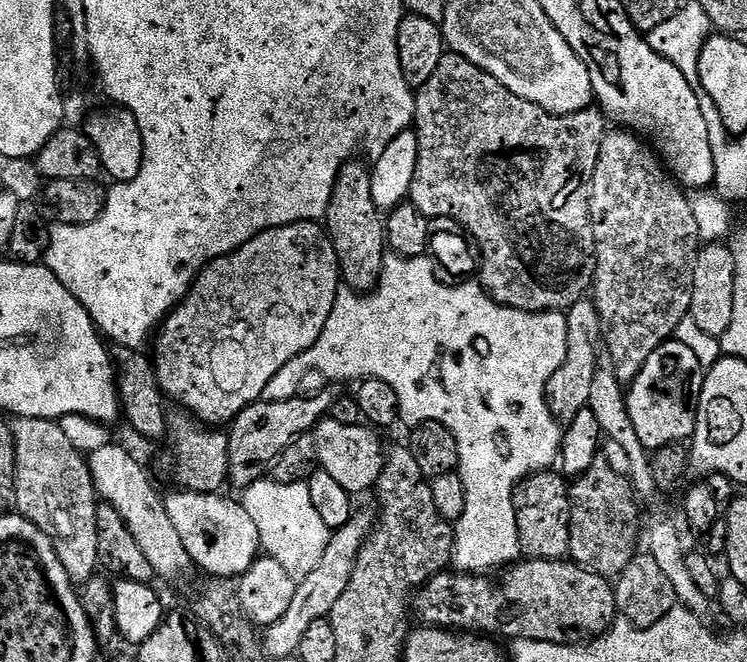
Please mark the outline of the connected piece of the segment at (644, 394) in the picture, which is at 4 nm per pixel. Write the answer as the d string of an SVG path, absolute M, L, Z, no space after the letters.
M675 338L667 340L662 346L658 346L658 350L654 350L654 354L650 354L650 358L646 358L646 362L640 368L638 378L626 392L630 422L634 422L638 442L642 442L644 448L655 450L671 444L691 441L693 434L696 433L698 406L700 405L705 375L706 369L699 364L694 351Z

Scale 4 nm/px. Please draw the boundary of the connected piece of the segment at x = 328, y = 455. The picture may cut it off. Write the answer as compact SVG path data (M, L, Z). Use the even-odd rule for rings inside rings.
M325 418L314 429L316 445L318 446L318 462L326 474L330 474L343 490L357 492L372 492L384 469L386 444L380 441L381 433L363 423L342 425L332 419Z

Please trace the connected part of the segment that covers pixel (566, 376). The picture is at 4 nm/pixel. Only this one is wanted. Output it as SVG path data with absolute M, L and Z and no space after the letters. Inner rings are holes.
M582 298L574 302L566 312L566 362L554 370L550 382L546 386L546 402L550 406L550 414L562 426L570 425L578 418L578 410L587 408L590 389L594 383L596 357L602 352L602 322L596 309L596 301Z

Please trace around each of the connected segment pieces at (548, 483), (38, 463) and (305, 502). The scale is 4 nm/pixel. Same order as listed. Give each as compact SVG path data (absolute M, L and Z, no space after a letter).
M559 471L533 472L516 485L516 517L521 553L529 560L563 560L570 550L570 484Z
M17 416L11 421L16 447L15 511L50 537L66 577L82 586L100 566L98 554L98 497L87 457L63 433L55 420Z
M265 478L243 489L242 496L246 514L250 514L250 518L254 518L254 526L258 526L260 547L267 559L279 562L286 569L286 574L298 582L312 575L314 566L318 566L318 562L322 562L322 554L326 554L330 529L314 510L307 483L280 484L277 480Z

